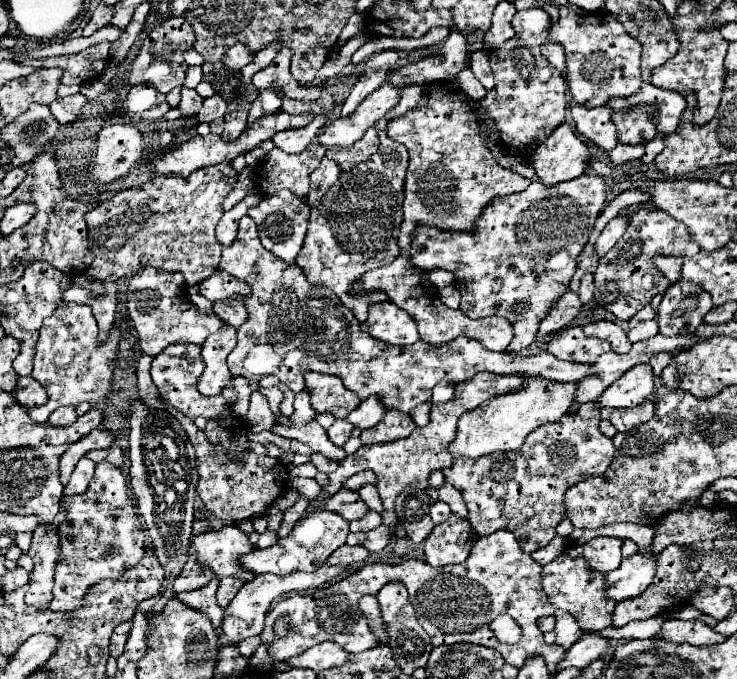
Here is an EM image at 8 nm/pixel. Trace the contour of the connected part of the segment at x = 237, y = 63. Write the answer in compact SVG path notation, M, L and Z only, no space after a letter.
M235 44L233 48L227 50L223 64L227 66L227 70L241 70L245 64L249 64L253 60L253 54L249 52L249 48L245 44Z

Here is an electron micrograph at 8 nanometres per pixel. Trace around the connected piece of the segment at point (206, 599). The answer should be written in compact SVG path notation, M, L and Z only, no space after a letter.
M213 578L207 586L191 590L191 592L181 592L181 594L177 594L177 598L183 604L187 604L187 606L203 612L203 614L207 614L211 618L215 630L219 632L219 624L223 620L223 608L219 608L219 604L215 602L217 586L219 586L219 578Z

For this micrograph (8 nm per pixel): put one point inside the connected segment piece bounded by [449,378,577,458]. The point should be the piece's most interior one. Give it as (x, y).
(500, 424)

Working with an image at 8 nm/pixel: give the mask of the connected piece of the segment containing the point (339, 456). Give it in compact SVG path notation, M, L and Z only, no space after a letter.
M311 422L307 426L299 426L299 428L273 426L271 432L277 434L277 436L283 436L283 438L289 438L289 440L299 440L303 444L309 444L315 452L319 452L319 454L323 454L323 456L327 456L331 460L341 462L345 458L345 450L331 444L329 438L327 438L327 432L317 422Z

